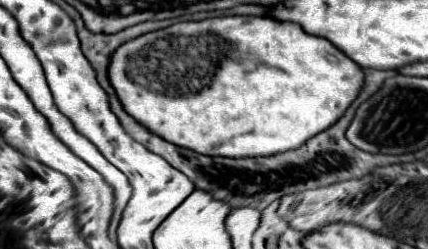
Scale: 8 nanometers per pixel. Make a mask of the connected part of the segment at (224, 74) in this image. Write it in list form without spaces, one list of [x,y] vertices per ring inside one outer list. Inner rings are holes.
[[[224,16],[224,18],[206,18],[202,22],[178,22],[178,24],[172,24],[170,28],[148,32],[144,36],[138,36],[138,40],[130,40],[128,44],[122,44],[112,56],[110,80],[116,94],[120,96],[120,102],[124,104],[124,110],[130,116],[134,116],[140,124],[150,128],[154,134],[162,136],[164,140],[176,146],[194,150],[198,154],[206,154],[206,156],[256,158],[256,156],[272,156],[272,154],[300,148],[312,136],[336,124],[344,116],[344,112],[350,108],[350,104],[358,98],[364,86],[364,72],[356,62],[344,56],[342,50],[334,48],[330,40],[308,34],[300,24],[280,22],[268,16]]]

